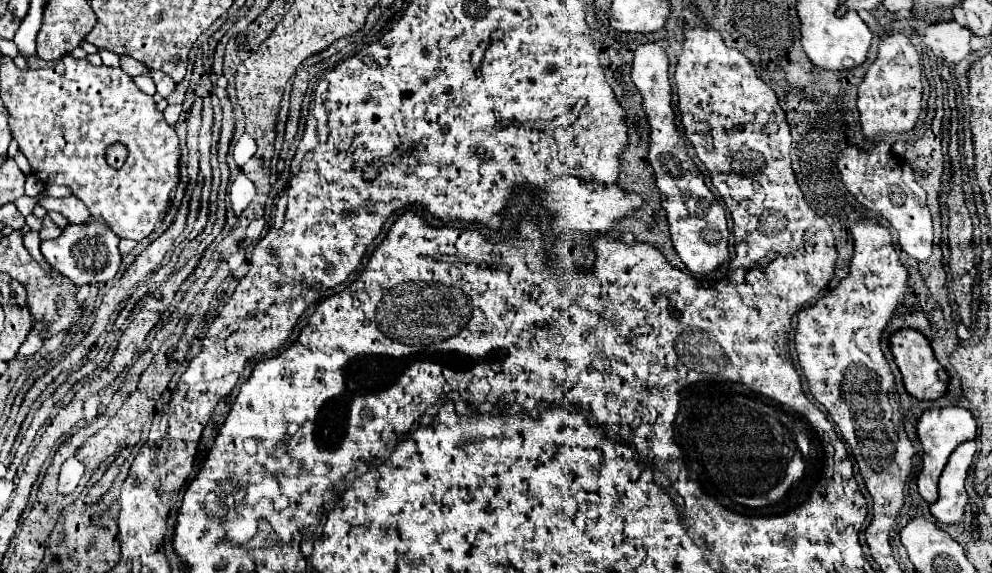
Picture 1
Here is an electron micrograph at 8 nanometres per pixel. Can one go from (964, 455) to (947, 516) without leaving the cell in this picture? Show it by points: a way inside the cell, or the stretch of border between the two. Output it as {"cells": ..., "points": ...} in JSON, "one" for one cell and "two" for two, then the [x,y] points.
{"cells":"one","points":[[952,486]]}

